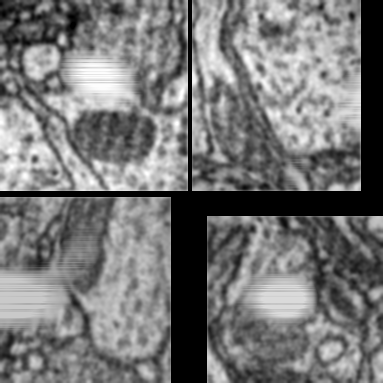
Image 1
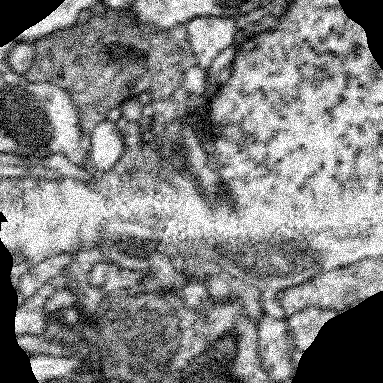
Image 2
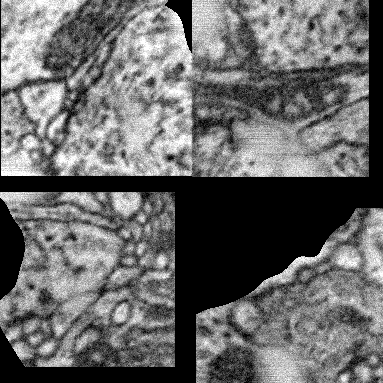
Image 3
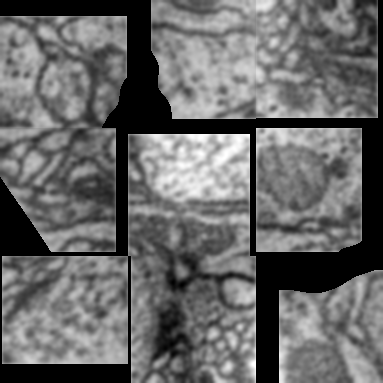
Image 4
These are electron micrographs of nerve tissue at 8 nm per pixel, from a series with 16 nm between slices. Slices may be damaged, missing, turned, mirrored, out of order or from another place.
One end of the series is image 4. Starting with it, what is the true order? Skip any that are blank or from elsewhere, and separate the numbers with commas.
4, 1, 3, 2

